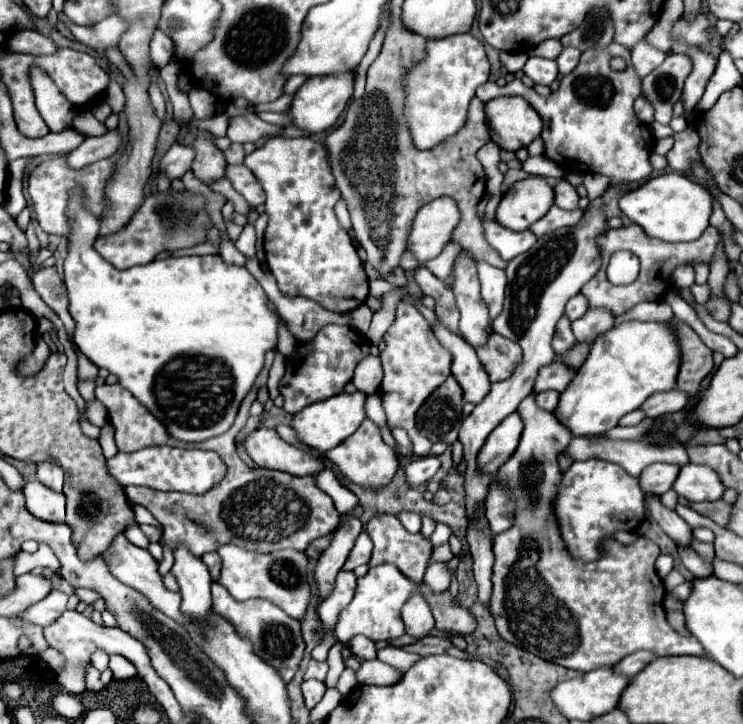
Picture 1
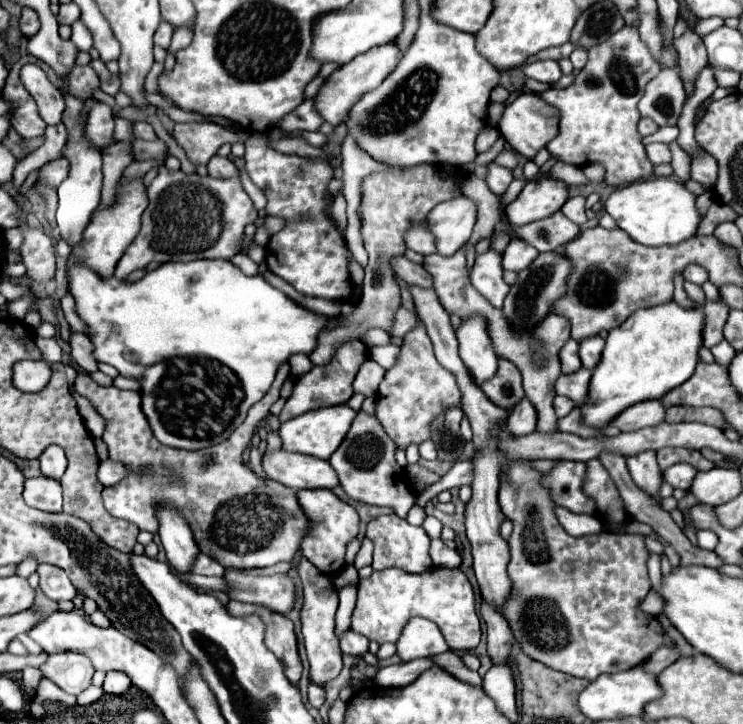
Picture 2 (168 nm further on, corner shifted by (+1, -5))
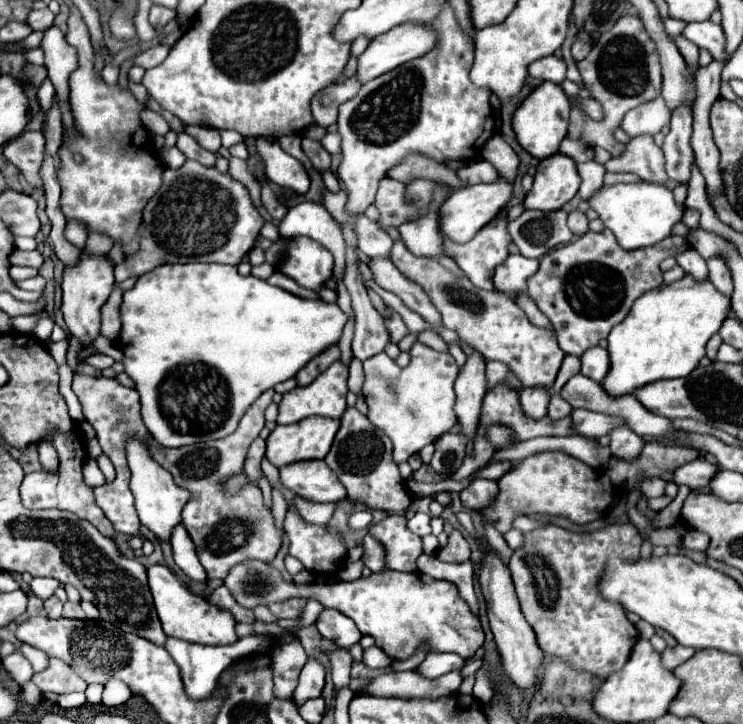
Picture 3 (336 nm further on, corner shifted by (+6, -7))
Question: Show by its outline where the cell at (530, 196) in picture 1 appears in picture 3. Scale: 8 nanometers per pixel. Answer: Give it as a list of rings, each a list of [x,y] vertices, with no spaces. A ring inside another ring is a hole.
[[[553,154],[539,162],[533,188],[527,192],[525,210],[555,212],[567,204],[579,190],[579,174],[569,156]]]

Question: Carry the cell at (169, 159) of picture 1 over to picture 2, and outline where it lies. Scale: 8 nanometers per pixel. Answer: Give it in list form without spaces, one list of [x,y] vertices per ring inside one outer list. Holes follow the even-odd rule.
[[[176,124],[174,138],[184,148],[190,162],[208,164],[208,160],[218,152],[218,148],[226,142],[244,142],[248,138],[246,132],[232,132],[218,124]]]

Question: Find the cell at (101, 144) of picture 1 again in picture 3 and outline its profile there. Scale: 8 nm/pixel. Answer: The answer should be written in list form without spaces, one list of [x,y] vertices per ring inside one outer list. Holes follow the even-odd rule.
[[[23,132],[5,146],[3,156],[19,168],[33,188],[43,188],[41,166],[45,160],[45,138],[41,132]]]

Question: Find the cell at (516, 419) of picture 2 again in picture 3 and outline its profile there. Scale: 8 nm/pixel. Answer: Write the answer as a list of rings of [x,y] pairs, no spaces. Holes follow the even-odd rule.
[[[525,388],[519,392],[519,402],[527,418],[539,420],[547,416],[547,406],[549,406],[551,394],[545,392],[545,388]]]

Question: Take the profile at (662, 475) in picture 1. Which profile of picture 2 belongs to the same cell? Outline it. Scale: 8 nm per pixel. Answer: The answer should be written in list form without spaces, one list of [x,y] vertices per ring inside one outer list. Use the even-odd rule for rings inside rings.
[[[674,464],[664,472],[664,480],[668,484],[672,484],[674,488],[682,488],[682,490],[690,490],[690,482],[694,480],[694,474],[698,474],[696,468],[692,468],[690,464]]]

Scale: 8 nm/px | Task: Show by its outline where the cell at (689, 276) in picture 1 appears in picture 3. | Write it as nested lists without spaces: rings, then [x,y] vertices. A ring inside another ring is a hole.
[[[689,250],[689,252],[683,252],[681,256],[677,256],[677,264],[685,270],[685,274],[689,274],[693,280],[697,282],[703,282],[707,278],[707,266],[705,266],[705,260],[699,256],[697,250]]]

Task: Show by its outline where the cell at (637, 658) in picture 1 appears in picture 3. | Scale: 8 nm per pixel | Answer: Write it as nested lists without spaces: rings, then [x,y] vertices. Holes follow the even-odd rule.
[[[687,646],[665,648],[665,650],[661,652],[661,664],[663,664],[667,670],[673,670],[673,668],[677,668],[679,664],[683,664],[685,660],[689,660],[693,654],[695,654],[695,650],[693,650],[693,648],[687,648]]]

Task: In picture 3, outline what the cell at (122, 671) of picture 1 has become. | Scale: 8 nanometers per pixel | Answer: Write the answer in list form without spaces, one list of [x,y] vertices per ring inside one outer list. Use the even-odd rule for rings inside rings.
[[[113,678],[105,684],[105,690],[103,690],[103,704],[105,706],[121,706],[129,698],[131,698],[131,690],[127,688],[125,682]]]

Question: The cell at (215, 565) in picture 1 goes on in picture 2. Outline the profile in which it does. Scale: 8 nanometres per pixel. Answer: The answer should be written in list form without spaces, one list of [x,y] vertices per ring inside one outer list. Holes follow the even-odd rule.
[[[200,552],[198,558],[194,560],[194,566],[192,566],[190,572],[192,574],[202,574],[202,576],[224,576],[226,570],[214,558]]]

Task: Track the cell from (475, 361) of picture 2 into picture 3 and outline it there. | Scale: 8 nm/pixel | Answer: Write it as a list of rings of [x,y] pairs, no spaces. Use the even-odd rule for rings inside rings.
[[[473,350],[467,356],[467,362],[455,380],[455,394],[457,394],[455,412],[467,438],[473,438],[481,416],[481,400],[487,392],[485,366],[487,366],[485,358],[477,350]]]

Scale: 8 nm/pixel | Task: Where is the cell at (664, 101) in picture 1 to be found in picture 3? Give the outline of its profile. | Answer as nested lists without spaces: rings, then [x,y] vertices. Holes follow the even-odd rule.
[[[661,96],[649,100],[647,104],[641,104],[639,108],[633,108],[631,112],[627,112],[627,116],[623,118],[621,128],[631,136],[639,136],[639,134],[657,134],[661,132],[663,126],[667,126],[671,120],[671,112],[669,106],[665,104],[665,100]]]

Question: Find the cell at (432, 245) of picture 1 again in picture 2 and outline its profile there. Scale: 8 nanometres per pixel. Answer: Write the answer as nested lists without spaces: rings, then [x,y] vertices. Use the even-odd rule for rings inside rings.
[[[458,196],[434,206],[426,220],[436,236],[438,254],[450,256],[462,248],[472,236],[476,216],[478,206],[466,196]]]

